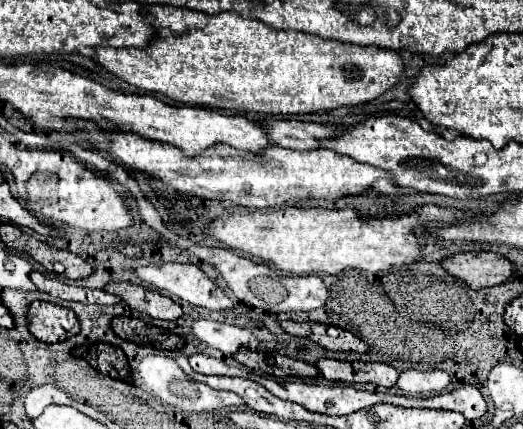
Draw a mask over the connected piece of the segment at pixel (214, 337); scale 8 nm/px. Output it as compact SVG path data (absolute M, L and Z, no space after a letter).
M196 320L192 324L194 334L212 348L218 348L224 356L234 356L240 346L248 346L250 350L260 348L260 340L244 328L230 326L214 320Z

